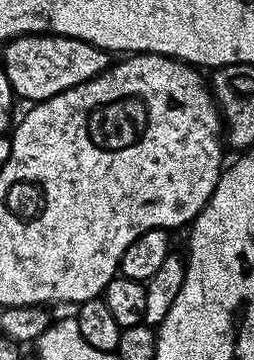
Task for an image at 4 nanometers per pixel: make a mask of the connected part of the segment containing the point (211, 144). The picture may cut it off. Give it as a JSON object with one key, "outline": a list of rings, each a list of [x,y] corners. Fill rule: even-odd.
{"outline":[[[128,54],[121,58],[124,58],[121,62],[113,61],[108,69],[89,82],[66,88],[66,92],[58,92],[58,96],[35,103],[31,107],[32,111],[19,119],[24,125],[24,306],[48,308],[59,302],[79,304],[101,297],[106,284],[117,277],[126,248],[130,248],[130,244],[134,244],[142,232],[172,232],[175,226],[187,227],[210,200],[226,165],[222,119],[209,83],[200,75],[203,73],[186,62],[161,54]]]}

